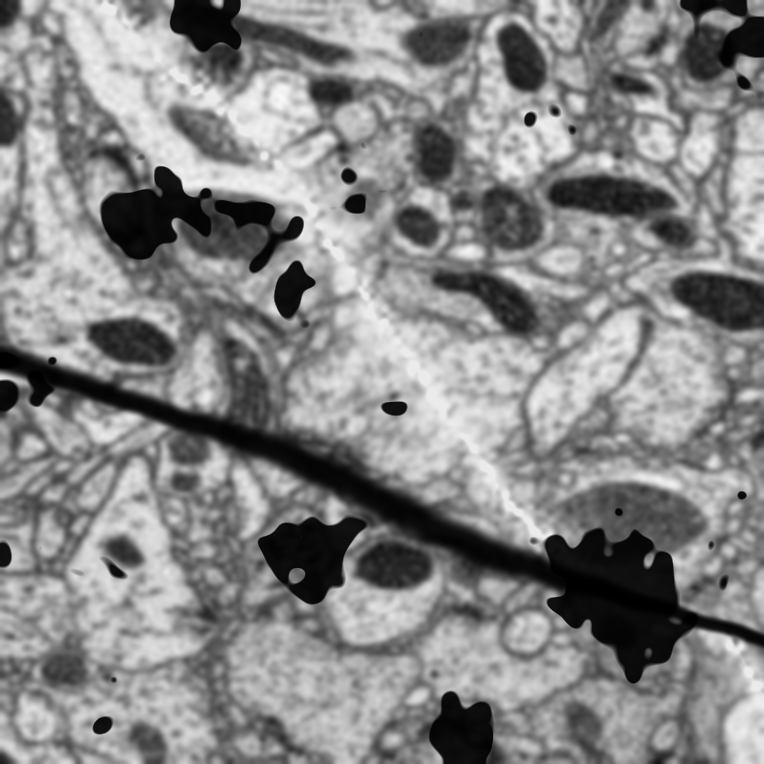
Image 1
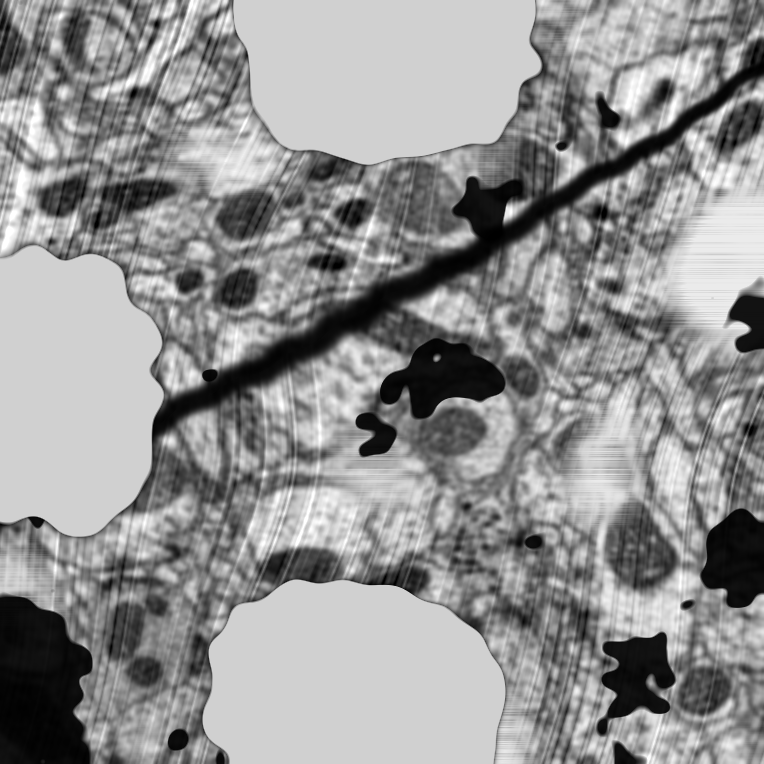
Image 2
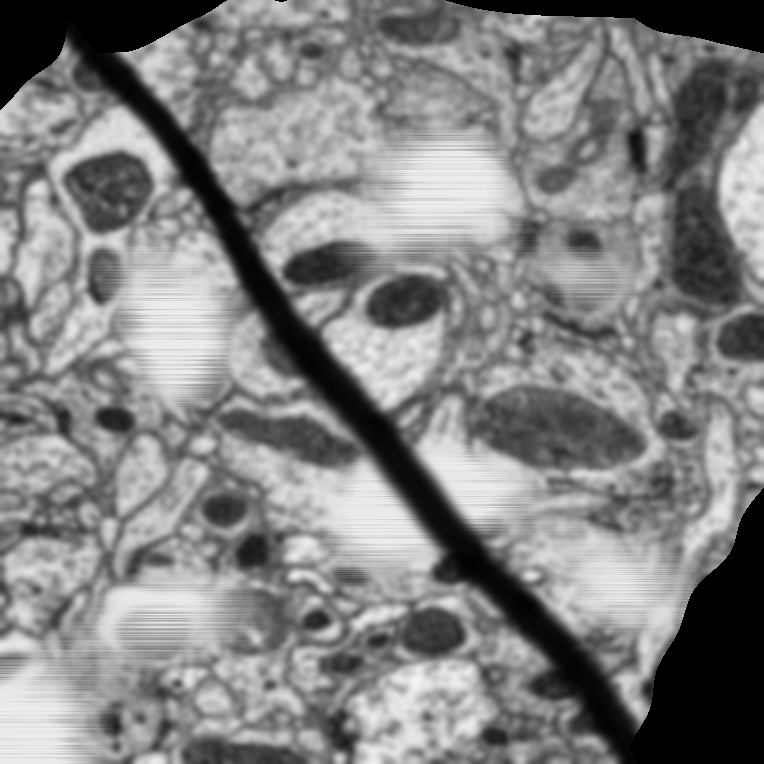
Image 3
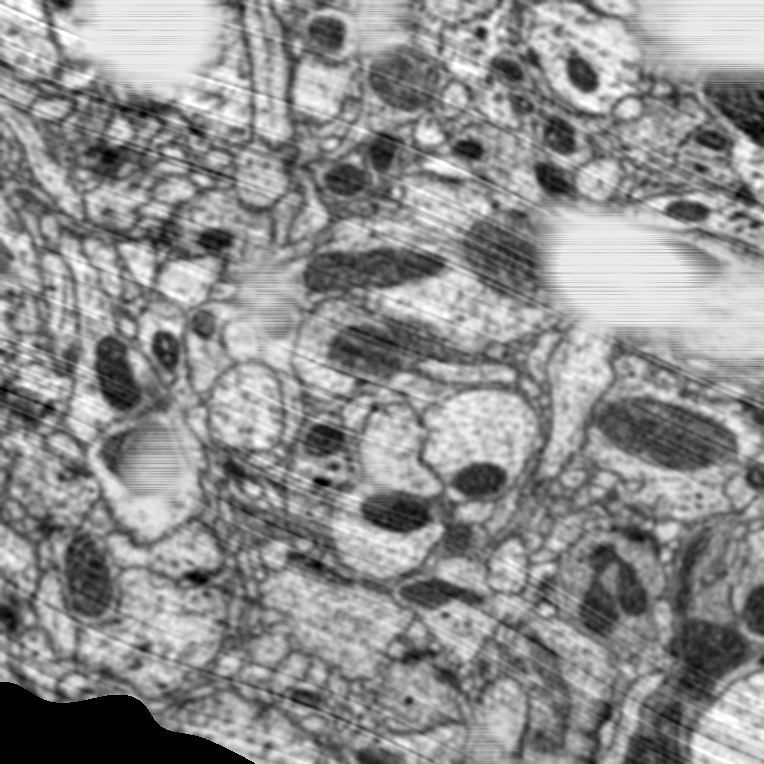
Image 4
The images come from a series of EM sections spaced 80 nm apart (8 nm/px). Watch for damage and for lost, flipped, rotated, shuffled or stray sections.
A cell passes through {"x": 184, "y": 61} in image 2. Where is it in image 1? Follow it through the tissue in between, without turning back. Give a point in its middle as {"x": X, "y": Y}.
{"x": 575, "y": 73}

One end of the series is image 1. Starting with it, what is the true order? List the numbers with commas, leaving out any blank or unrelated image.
1, 2, 3, 4

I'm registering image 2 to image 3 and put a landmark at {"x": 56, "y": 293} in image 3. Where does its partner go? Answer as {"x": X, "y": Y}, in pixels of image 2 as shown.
{"x": 650, "y": 431}

